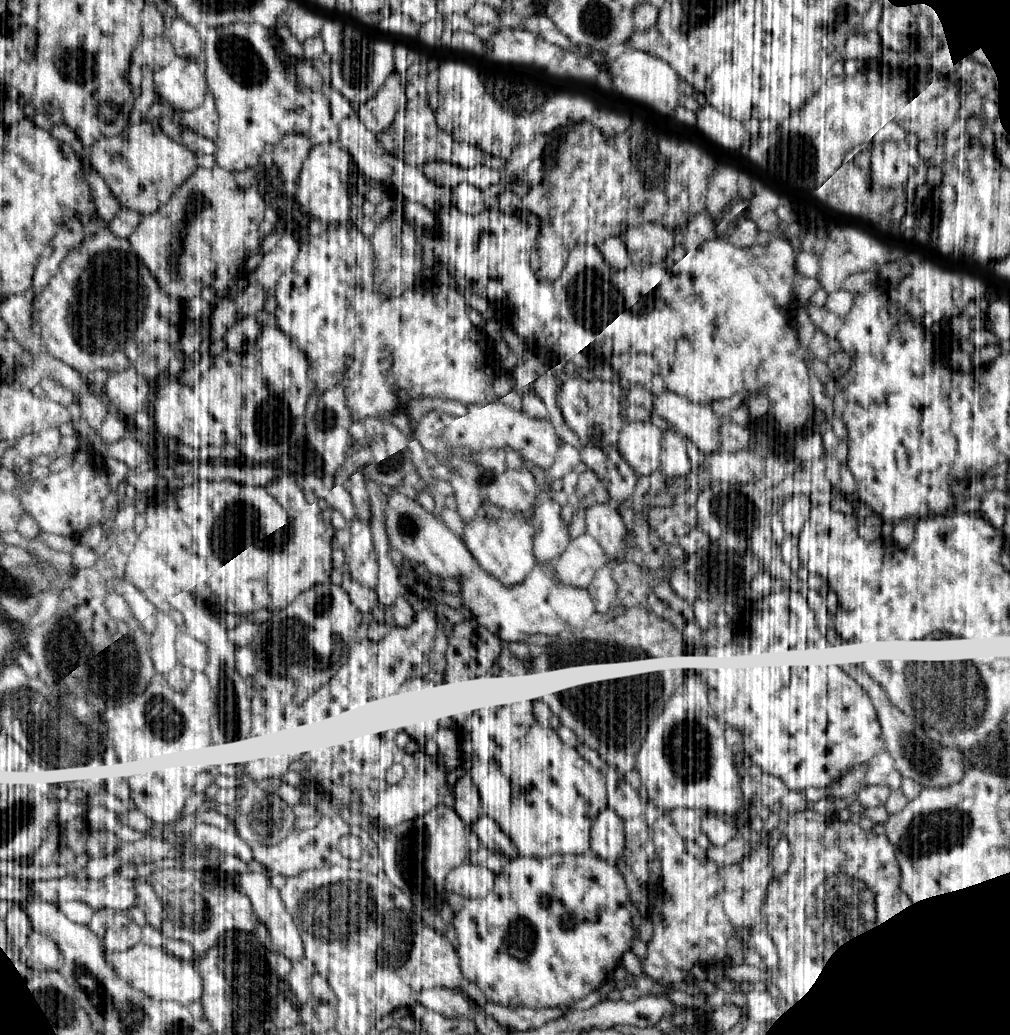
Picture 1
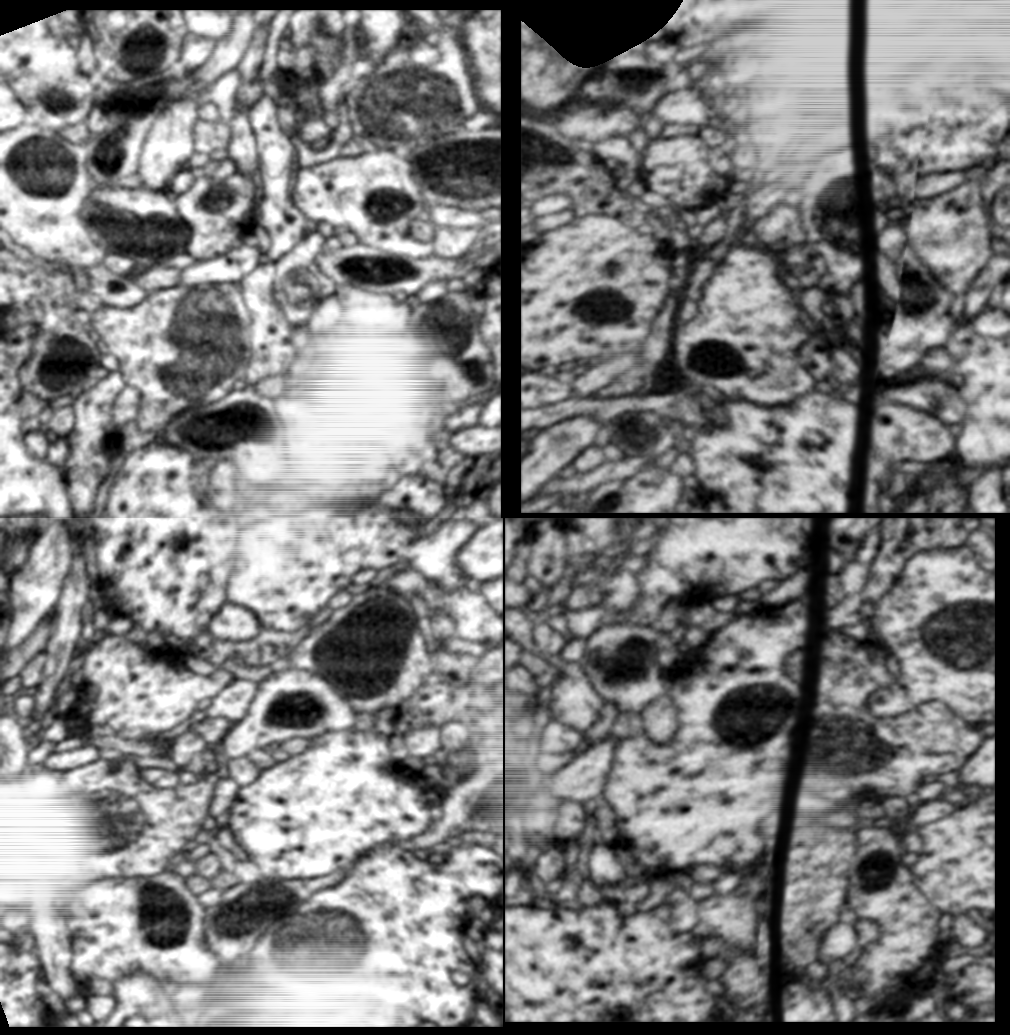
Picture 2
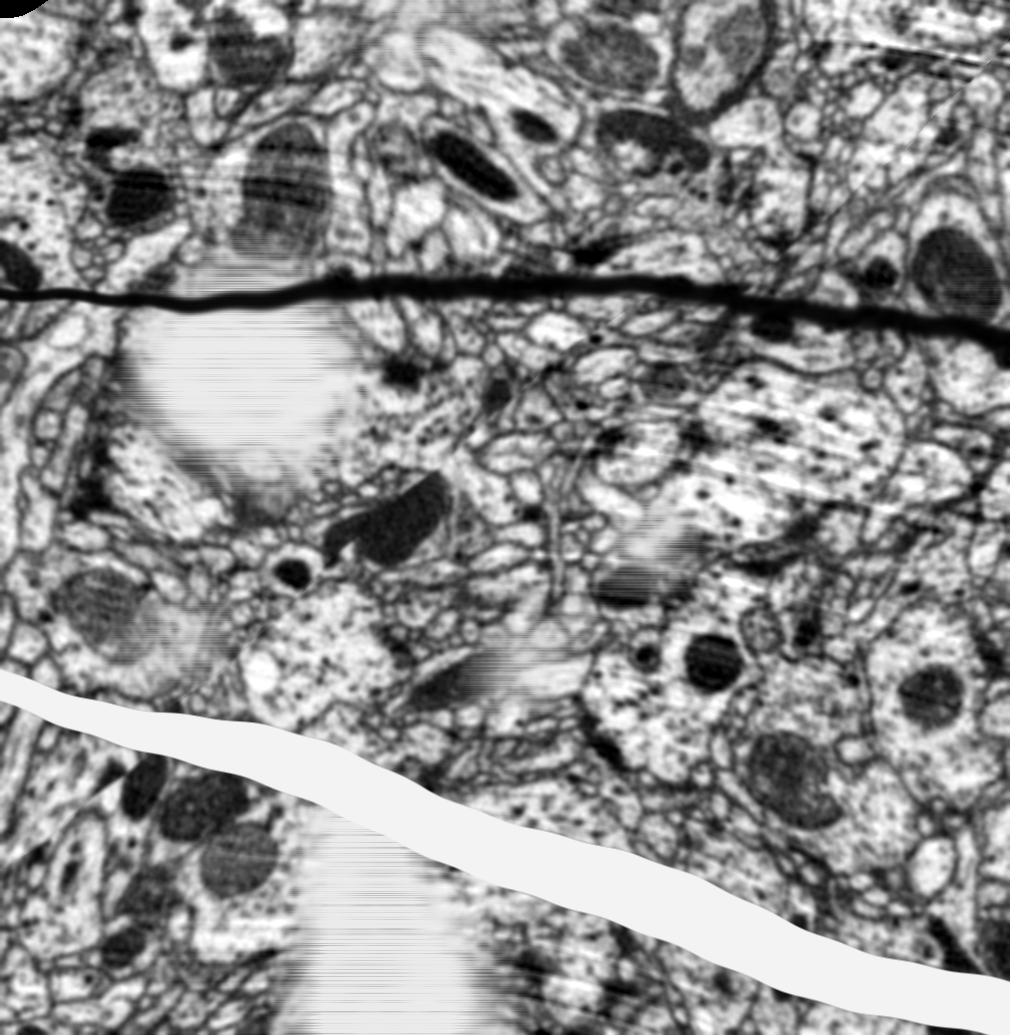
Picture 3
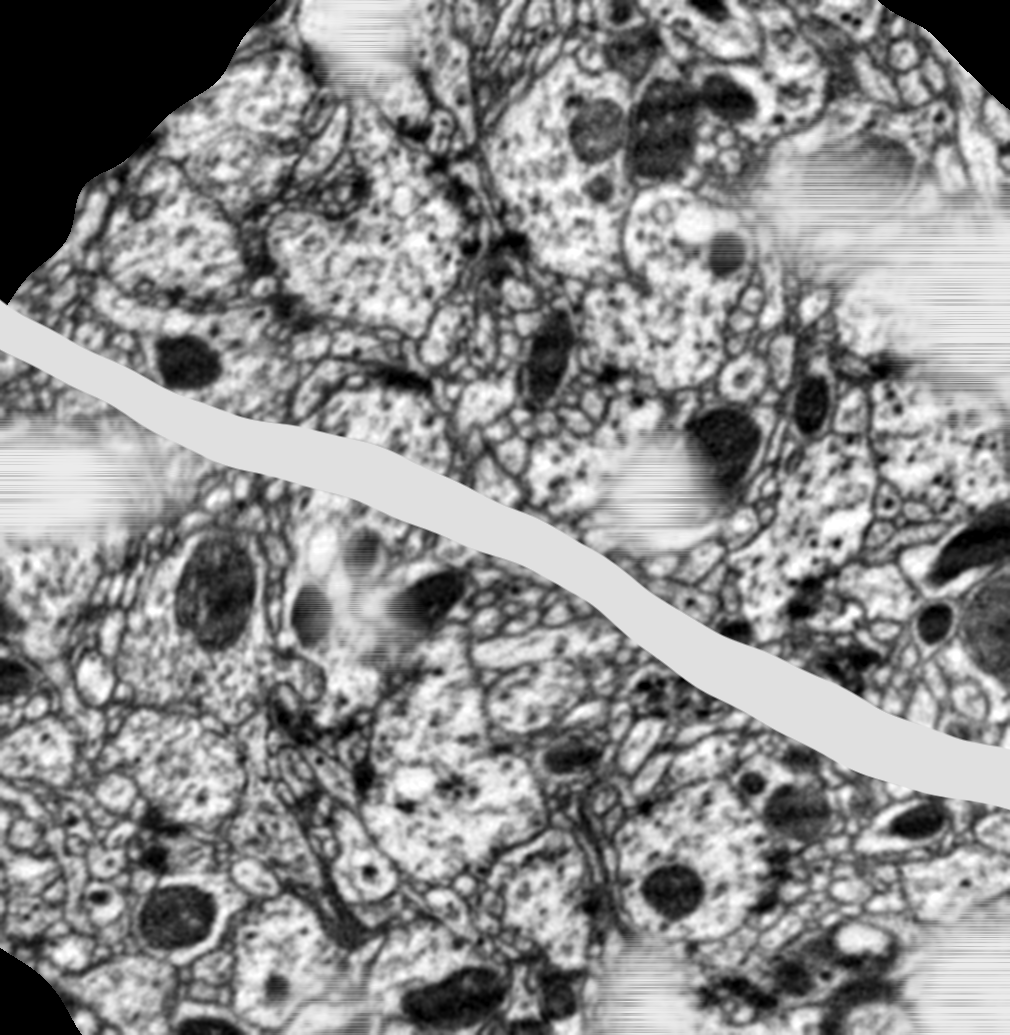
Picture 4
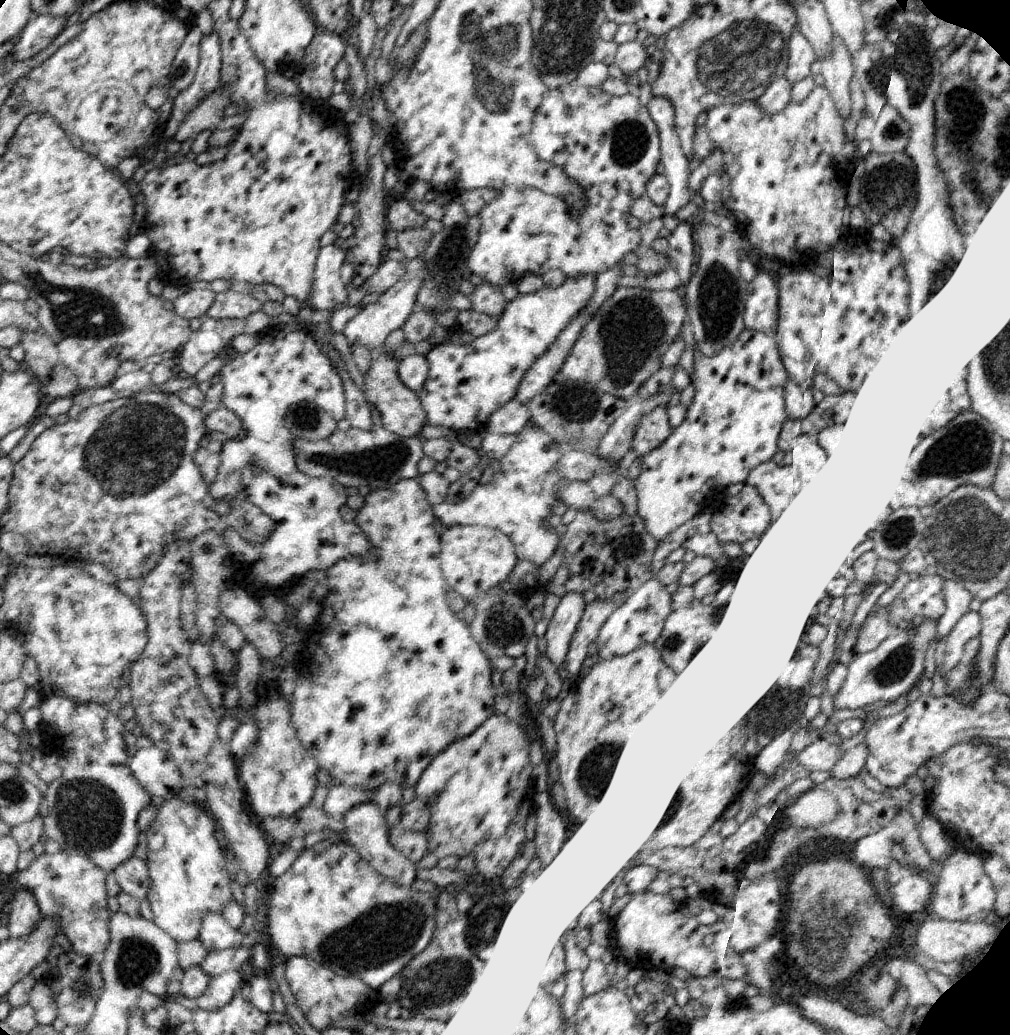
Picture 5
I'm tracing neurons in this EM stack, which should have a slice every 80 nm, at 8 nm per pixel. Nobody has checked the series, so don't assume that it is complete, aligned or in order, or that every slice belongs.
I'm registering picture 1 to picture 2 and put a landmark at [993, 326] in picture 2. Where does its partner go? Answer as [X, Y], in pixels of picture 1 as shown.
[213, 119]

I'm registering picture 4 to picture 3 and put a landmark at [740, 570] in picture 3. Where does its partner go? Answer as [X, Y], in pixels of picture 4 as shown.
[358, 708]

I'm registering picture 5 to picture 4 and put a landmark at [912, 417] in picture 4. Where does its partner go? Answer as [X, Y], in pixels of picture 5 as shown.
[814, 317]

